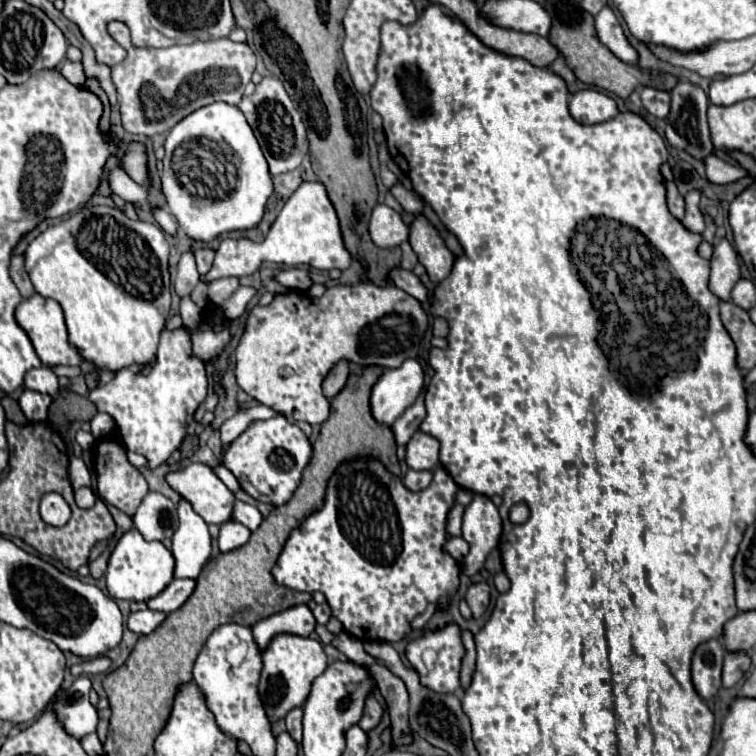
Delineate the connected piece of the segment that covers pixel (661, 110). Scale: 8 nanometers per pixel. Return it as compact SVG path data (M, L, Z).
M643 88L641 90L641 102L645 110L657 118L667 118L669 114L669 104L671 96L665 90L655 90L655 88Z

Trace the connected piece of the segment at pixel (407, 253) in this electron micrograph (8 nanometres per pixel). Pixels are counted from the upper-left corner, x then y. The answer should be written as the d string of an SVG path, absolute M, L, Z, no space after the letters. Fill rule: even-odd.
M403 242L403 244L401 244L401 250L403 250L401 268L405 268L405 270L413 270L413 268L415 268L415 264L417 264L417 254L413 252L413 248L411 248L407 242Z

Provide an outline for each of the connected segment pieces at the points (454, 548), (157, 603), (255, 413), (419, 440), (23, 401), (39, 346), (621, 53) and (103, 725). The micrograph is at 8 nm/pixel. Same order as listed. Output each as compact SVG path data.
M449 538L447 544L445 544L445 550L457 560L461 562L465 558L465 554L469 552L469 544L463 540L463 538Z
M189 578L173 580L161 594L157 594L155 598L149 600L149 608L169 614L169 612L177 610L191 596L193 588L195 588L195 580L189 580Z
M257 404L257 406L253 406L253 408L243 408L243 410L239 410L233 418L229 418L223 426L221 426L221 440L223 440L223 444L231 444L249 424L253 424L253 422L257 422L257 420L267 420L267 418L271 418L271 416L275 416L275 412L273 410L269 410L267 406L261 406L261 404Z
M415 432L407 444L407 466L413 470L435 470L439 464L439 442L431 434Z
M27 388L23 390L23 394L19 398L19 406L29 422L45 422L49 404L51 404L51 396L39 394L39 392L33 392Z
M33 294L31 298L25 298L17 310L15 310L17 324L27 332L37 356L45 366L79 366L81 356L77 350L73 350L67 342L67 330L63 322L63 310L53 298L43 298L41 294Z
M603 8L597 16L595 16L595 28L597 28L597 36L599 40L625 64L629 66L637 66L639 64L639 54L637 50L629 44L629 40L623 34L623 28L619 26L615 14L611 8Z
M105 708L105 710L99 710L99 726L97 726L97 734L99 734L99 740L105 742L105 736L107 736L107 728L109 728L109 714L111 710Z

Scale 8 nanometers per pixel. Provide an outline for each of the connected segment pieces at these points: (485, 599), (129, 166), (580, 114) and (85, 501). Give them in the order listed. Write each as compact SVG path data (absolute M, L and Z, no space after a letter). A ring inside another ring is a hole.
M479 582L479 584L471 584L467 594L465 594L465 600L473 612L473 618L481 618L483 612L487 610L489 606L489 584L487 582Z
M131 144L129 152L121 160L123 170L139 184L147 184L147 158L143 144Z
M579 90L569 100L569 112L579 124L599 124L617 116L617 104L603 92Z
M79 488L75 492L75 504L79 508L93 508L95 500L97 500L97 496L95 496L95 492L91 488Z

